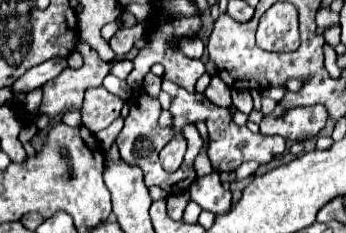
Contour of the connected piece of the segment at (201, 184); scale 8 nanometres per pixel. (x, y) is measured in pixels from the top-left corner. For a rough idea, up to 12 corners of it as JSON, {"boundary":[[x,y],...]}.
{"boundary":[[216,171],[190,187],[194,203],[214,215],[232,205],[230,189]]}

